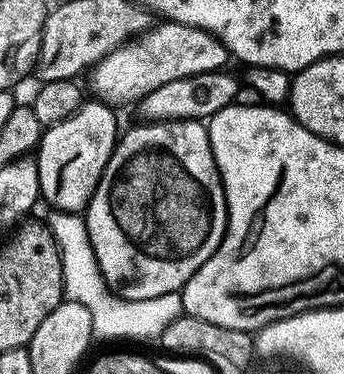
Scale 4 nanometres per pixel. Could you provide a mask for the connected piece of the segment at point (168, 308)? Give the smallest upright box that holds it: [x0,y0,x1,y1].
[48,209,183,339]

